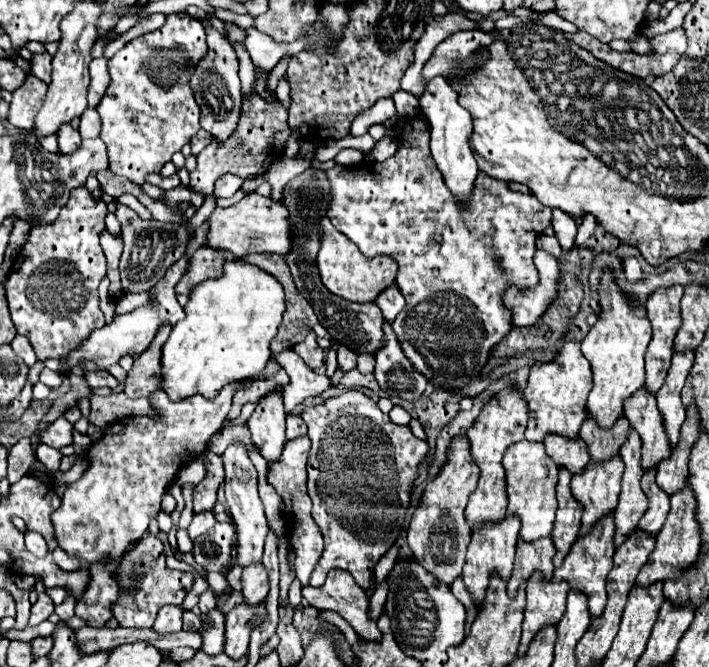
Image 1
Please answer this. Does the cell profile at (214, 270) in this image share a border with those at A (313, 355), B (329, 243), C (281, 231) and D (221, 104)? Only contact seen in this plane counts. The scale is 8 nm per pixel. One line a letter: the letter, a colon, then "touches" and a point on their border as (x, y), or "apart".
A: apart
B: apart
C: touches (214, 247)
D: apart

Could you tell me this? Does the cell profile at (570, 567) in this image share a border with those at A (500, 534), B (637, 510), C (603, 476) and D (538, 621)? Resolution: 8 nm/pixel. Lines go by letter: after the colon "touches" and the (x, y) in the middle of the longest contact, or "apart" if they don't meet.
A: apart
B: touches (614, 529)
C: touches (596, 521)
D: touches (561, 581)

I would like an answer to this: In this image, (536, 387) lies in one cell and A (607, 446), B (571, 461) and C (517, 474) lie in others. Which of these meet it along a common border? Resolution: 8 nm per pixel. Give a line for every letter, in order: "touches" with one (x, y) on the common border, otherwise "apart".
A: touches (582, 422)
B: touches (559, 434)
C: touches (532, 441)

